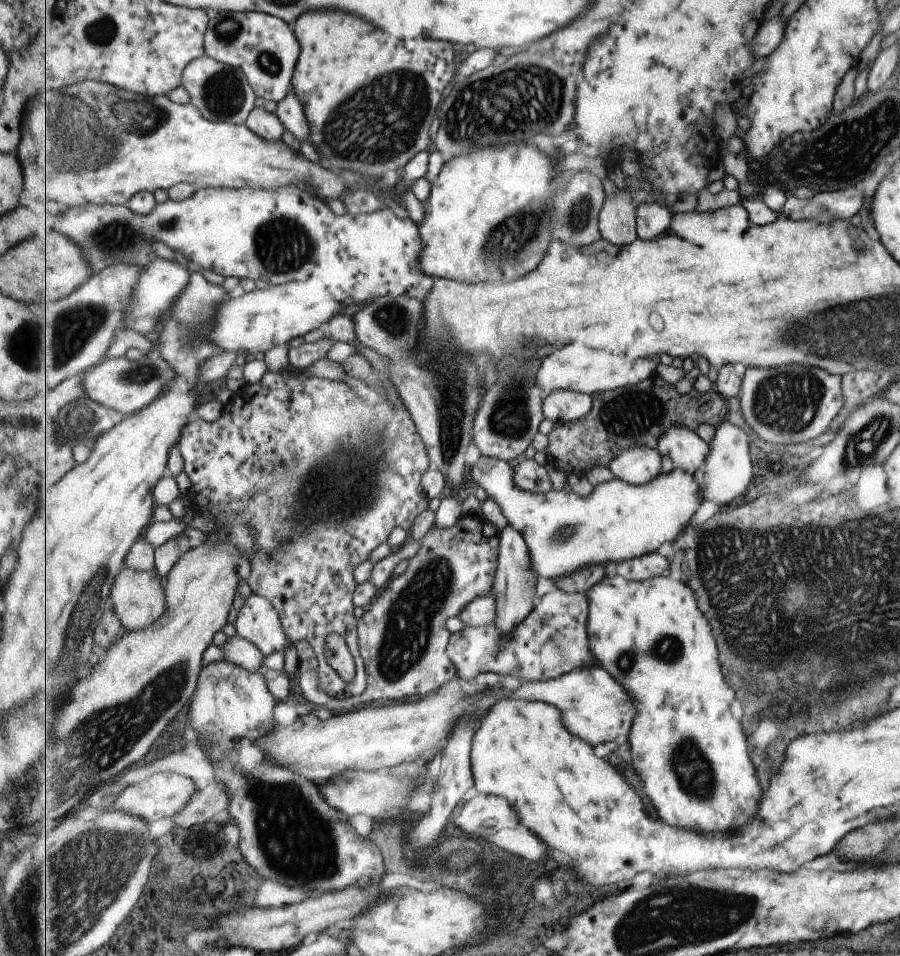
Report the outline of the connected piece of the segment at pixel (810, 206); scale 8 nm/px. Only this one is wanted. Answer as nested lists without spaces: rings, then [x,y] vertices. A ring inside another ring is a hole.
[[[855,188],[833,189],[815,192],[811,198],[789,197],[783,215],[794,221],[817,221],[830,223],[834,220],[849,220],[862,205],[863,196]]]

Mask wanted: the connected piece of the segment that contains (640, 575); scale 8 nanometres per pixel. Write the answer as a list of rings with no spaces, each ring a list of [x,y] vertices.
[[[654,552],[617,564],[617,574],[630,581],[642,581],[663,574],[669,564],[669,557]]]

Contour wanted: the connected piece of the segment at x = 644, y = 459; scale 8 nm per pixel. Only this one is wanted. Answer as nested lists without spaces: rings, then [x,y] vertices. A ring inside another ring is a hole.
[[[647,445],[621,449],[607,466],[614,479],[632,485],[642,485],[656,479],[661,472],[662,454]]]

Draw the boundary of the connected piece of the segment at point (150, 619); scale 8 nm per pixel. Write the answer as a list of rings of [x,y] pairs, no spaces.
[[[125,566],[116,578],[110,597],[113,604],[110,611],[124,624],[126,631],[143,630],[155,621],[159,623],[160,618],[170,610],[169,597],[166,596],[166,590],[157,570],[138,571]]]

